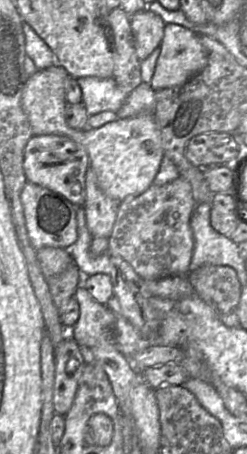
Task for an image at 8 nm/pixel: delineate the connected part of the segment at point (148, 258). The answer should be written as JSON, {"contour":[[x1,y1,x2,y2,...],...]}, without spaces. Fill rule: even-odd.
{"contour":[[180,176,166,185,152,184,143,193,127,197,120,202,107,253,124,259,144,280,188,275,194,250,190,219,195,207,191,185]]}

